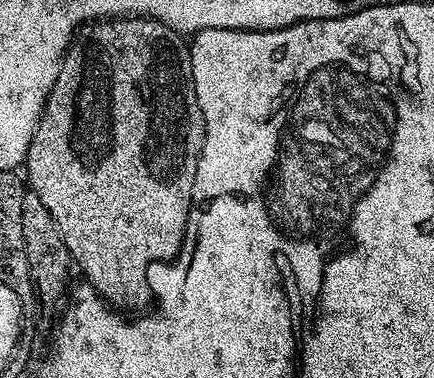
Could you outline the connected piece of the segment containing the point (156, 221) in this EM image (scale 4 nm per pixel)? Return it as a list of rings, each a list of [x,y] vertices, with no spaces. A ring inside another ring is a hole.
[[[127,16],[125,18],[103,18],[95,20],[88,24],[83,24],[78,29],[70,45],[66,47],[66,52],[62,55],[62,65],[58,68],[58,77],[52,86],[52,90],[46,99],[46,105],[42,111],[40,122],[34,131],[34,137],[30,143],[30,149],[24,161],[25,179],[28,181],[29,191],[34,192],[40,201],[44,202],[45,209],[51,214],[56,226],[59,228],[60,234],[63,236],[64,246],[70,252],[71,261],[83,272],[85,283],[90,284],[98,292],[98,295],[106,301],[107,305],[113,306],[115,309],[121,310],[126,314],[134,314],[137,308],[142,308],[146,303],[151,303],[152,293],[150,291],[150,283],[148,282],[148,266],[159,262],[170,262],[181,253],[182,244],[188,238],[188,229],[190,226],[190,207],[192,206],[192,194],[194,193],[194,183],[196,182],[196,166],[200,162],[200,154],[204,146],[204,138],[206,137],[206,127],[204,126],[204,118],[200,110],[200,102],[196,98],[196,86],[192,82],[192,62],[190,61],[190,45],[184,39],[183,33],[172,30],[168,26],[164,26],[164,22],[159,20],[151,20],[144,16]]]

